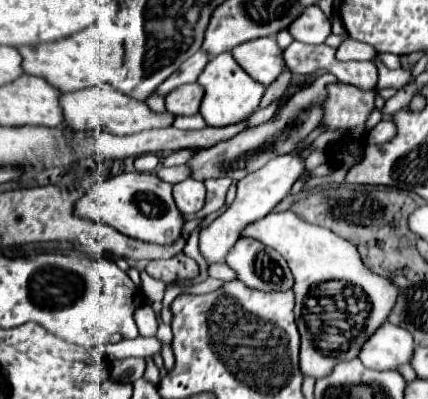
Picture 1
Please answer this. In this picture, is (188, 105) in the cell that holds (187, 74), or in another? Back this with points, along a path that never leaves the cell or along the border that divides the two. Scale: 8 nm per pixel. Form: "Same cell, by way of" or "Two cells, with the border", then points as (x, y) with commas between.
Two cells, with the border (165, 96), (167, 96), (171, 91), (173, 91), (173, 89), (176, 89), (181, 85), (197, 82)

